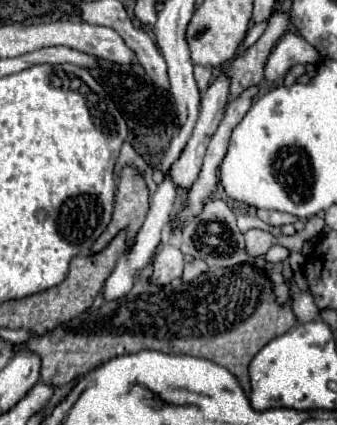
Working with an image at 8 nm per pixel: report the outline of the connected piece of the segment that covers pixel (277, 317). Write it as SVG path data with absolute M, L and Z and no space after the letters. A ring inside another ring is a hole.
M239 265L239 267L229 267L229 269L213 267L211 271L199 275L191 283L173 283L165 287L151 285L147 283L147 279L139 277L133 289L123 299L105 301L99 307L87 309L79 317L47 331L45 335L29 337L23 345L17 345L17 349L25 349L25 351L39 355L41 381L51 387L59 387L59 385L67 385L75 381L77 377L89 373L91 369L99 367L111 357L137 353L141 349L155 349L161 353L183 353L183 355L199 355L203 359L211 359L213 363L227 367L235 375L235 379L239 379L239 385L243 387L243 391L249 393L251 387L249 387L247 367L251 359L275 335L283 335L295 325L297 325L297 319L291 311L291 301L285 307L279 307L271 291L271 281L259 269L251 265Z

